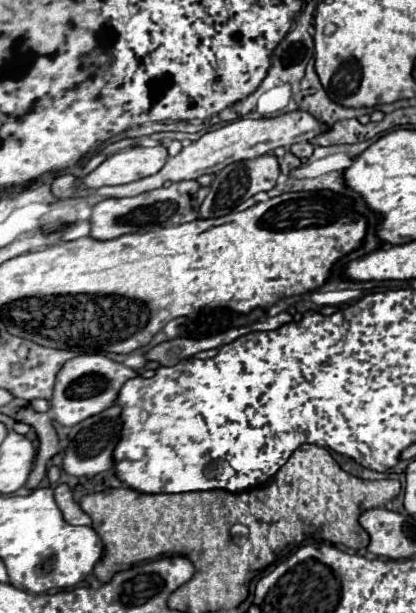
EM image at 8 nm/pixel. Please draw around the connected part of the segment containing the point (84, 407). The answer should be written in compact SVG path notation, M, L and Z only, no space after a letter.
M79 355L73 357L63 365L63 369L57 375L55 387L53 387L53 399L51 399L51 409L49 415L67 427L77 425L79 421L85 421L87 417L93 417L101 413L103 409L111 407L117 401L117 393L121 385L135 377L137 373L121 363L111 361L105 355Z

